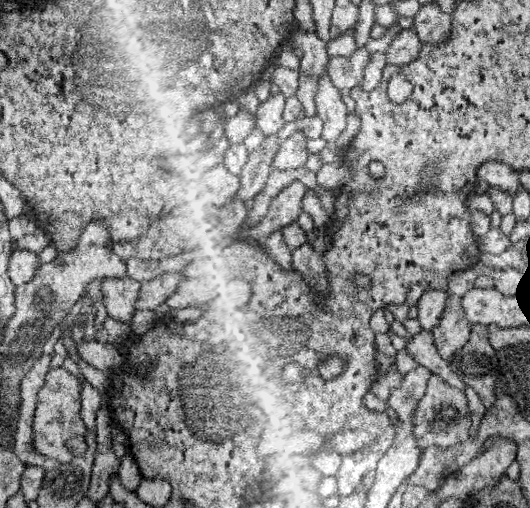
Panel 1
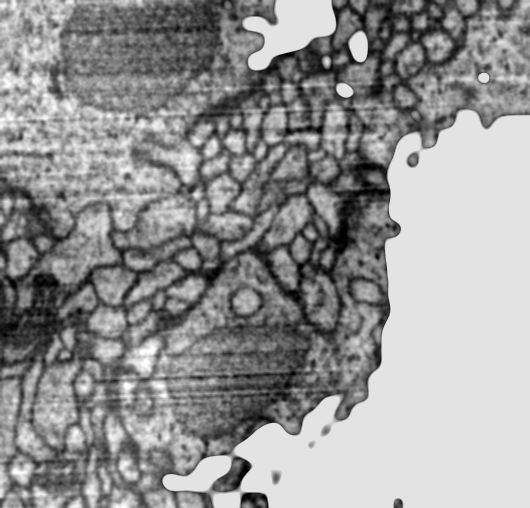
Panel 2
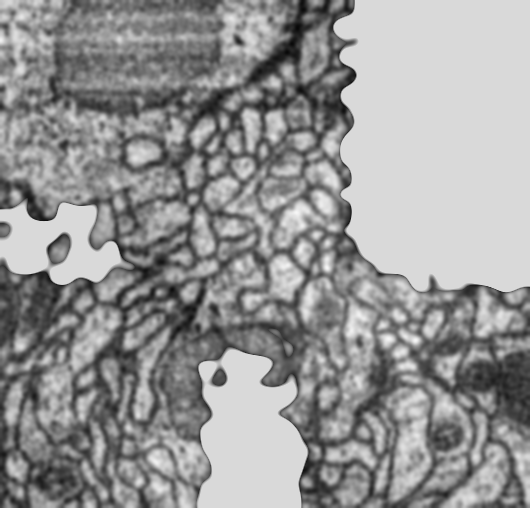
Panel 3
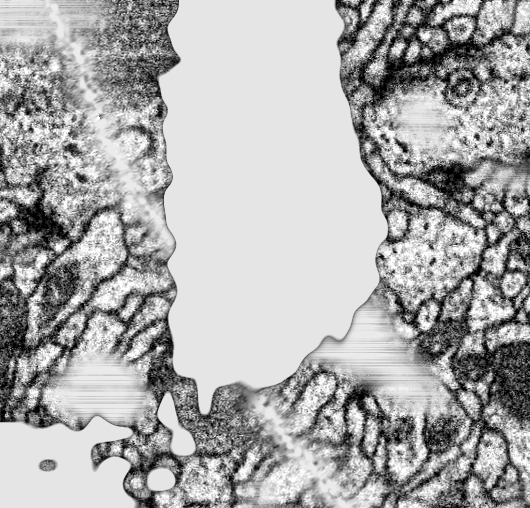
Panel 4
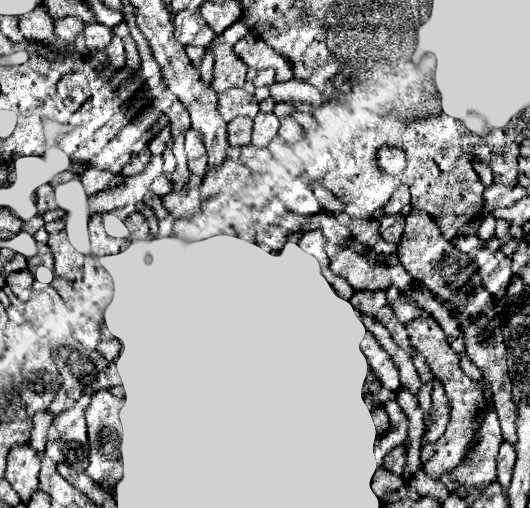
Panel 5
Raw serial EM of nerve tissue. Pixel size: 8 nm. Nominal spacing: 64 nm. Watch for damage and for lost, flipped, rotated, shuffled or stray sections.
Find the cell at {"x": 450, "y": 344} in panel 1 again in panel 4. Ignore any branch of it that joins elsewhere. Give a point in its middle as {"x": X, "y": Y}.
{"x": 434, "y": 353}

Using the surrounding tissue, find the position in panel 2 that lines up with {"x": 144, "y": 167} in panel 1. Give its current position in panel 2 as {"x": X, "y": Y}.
{"x": 139, "y": 158}

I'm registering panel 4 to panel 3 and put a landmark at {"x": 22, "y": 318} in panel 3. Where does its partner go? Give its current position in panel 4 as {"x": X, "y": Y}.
{"x": 27, "y": 327}

